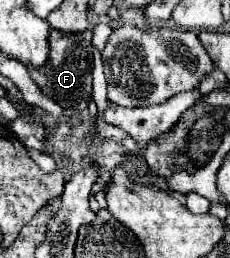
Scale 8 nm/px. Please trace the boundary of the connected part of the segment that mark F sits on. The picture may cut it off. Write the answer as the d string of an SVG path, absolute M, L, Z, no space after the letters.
M51 30L49 36L49 46L51 46L51 56L45 64L45 68L33 72L29 68L31 78L37 82L43 94L53 98L59 106L71 112L85 112L87 104L91 100L91 72L93 72L93 54L91 54L91 32L83 32L77 36L61 36L59 32Z

